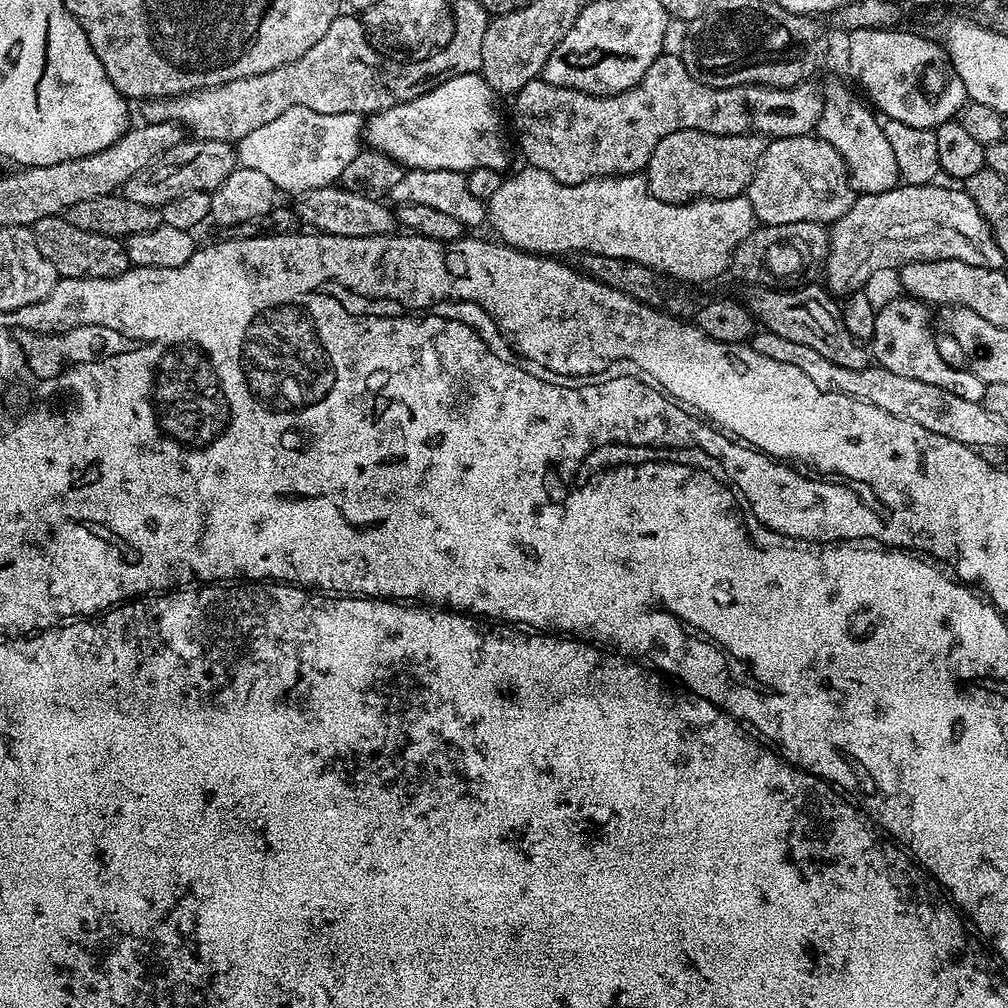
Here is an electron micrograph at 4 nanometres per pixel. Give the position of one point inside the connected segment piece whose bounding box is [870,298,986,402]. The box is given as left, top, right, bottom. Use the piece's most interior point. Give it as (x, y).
(902, 343)

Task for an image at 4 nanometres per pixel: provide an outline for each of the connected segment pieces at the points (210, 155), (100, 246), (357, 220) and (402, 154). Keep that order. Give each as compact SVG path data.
M186 138L136 172L123 184L122 194L142 206L163 208L167 202L191 191L214 192L238 166L237 149L225 140Z
M60 214L42 218L33 224L31 229L38 242L38 250L46 254L46 258L54 266L57 277L66 280L118 278L130 267L124 240L119 236L90 234L90 230L78 230L78 226L70 226L70 222Z
M339 186L306 190L297 195L294 202L294 212L301 225L309 224L309 229L326 236L341 236L342 238L366 238L367 236L390 236L397 231L396 213L384 200L362 198L350 190Z
M467 72L452 76L446 82L434 86L426 94L410 102L390 106L390 110L371 113L366 120L367 147L394 158L405 169L418 170L454 170L472 174L475 168L485 168L488 172L509 171L514 144L510 139L506 120L500 117L500 108L496 105L497 93L485 82L480 72Z

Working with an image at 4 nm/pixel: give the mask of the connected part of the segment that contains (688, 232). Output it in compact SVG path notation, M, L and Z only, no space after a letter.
M524 166L517 176L509 175L486 200L486 220L503 243L524 252L564 254L560 252L593 252L610 258L630 258L650 266L663 276L677 282L712 280L729 271L737 246L752 232L757 223L747 195L731 196L725 200L691 200L688 204L671 204L654 198L643 175L599 176L581 184L558 182L546 170Z

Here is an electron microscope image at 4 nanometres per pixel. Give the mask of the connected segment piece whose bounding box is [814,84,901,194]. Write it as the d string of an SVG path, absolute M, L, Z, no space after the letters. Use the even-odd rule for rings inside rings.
M832 84L826 88L824 109L814 132L820 139L830 142L834 150L838 150L847 169L848 179L857 193L885 192L901 183L898 162L894 159L894 150L890 142L886 142L884 126L877 113L855 91L853 92L844 84Z

